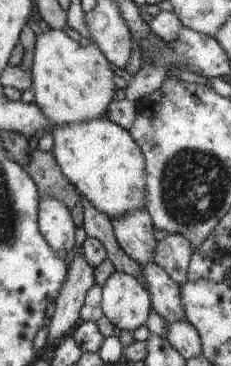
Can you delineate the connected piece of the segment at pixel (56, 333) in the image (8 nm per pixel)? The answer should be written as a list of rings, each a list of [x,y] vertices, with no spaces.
[[[80,248],[74,261],[69,265],[67,280],[61,294],[56,298],[56,312],[51,318],[46,345],[52,340],[63,339],[71,335],[80,323],[81,307],[92,286],[95,286],[94,269],[82,256]]]

